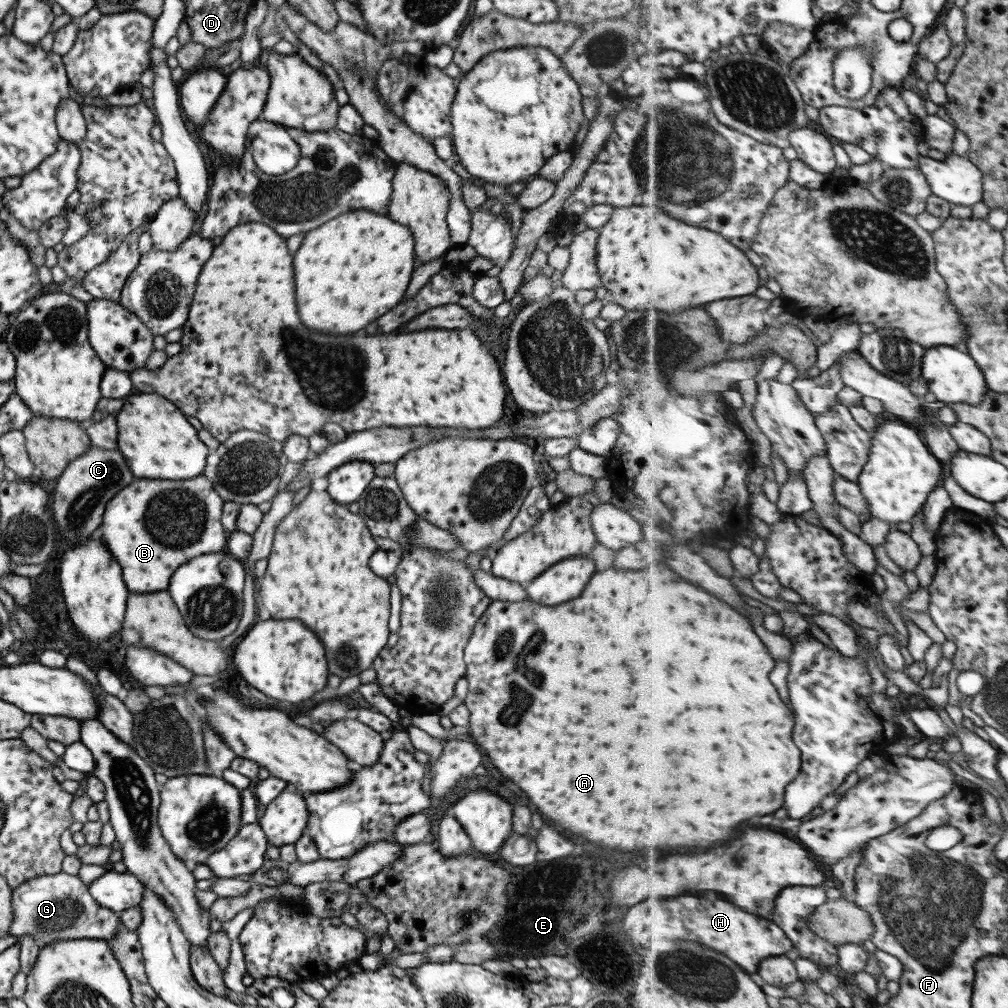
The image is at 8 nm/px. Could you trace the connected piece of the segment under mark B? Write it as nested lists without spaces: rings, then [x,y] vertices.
[[[204,476],[175,482],[135,480],[110,500],[96,535],[118,562],[129,592],[165,590],[167,576],[183,560],[225,549],[227,532],[220,523],[224,501]]]

